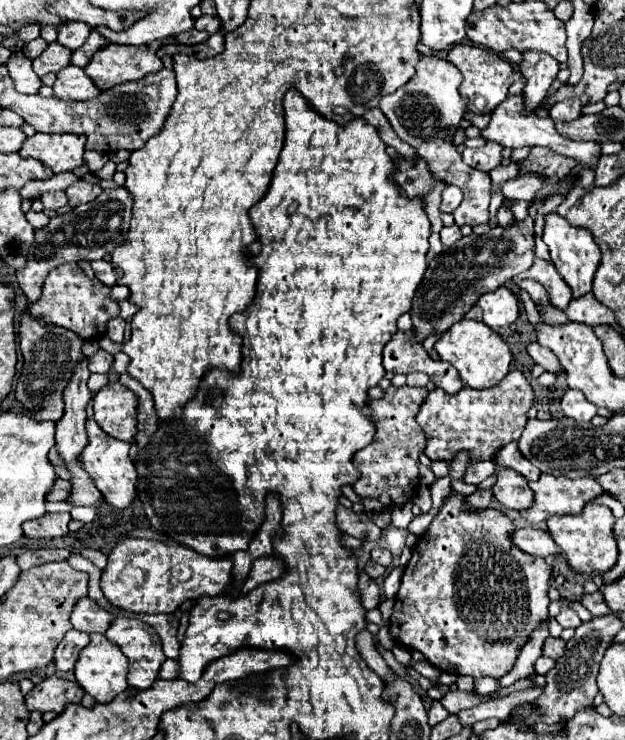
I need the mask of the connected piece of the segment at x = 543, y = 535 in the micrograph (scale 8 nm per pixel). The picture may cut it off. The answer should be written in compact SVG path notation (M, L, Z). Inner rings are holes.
M524 527L518 529L512 539L516 541L516 545L520 549L524 549L524 553L536 555L536 557L558 557L560 549L554 543L554 539L550 537L550 533L546 529L538 529L538 527Z

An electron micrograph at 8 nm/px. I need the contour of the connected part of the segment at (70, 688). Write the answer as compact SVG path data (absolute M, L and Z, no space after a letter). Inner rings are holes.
M56 675L40 681L28 695L26 705L30 711L56 711L62 713L62 707L68 703L80 703L84 691L74 681L60 679Z

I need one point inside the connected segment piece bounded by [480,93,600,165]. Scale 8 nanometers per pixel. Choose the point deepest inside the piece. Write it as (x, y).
(513, 125)

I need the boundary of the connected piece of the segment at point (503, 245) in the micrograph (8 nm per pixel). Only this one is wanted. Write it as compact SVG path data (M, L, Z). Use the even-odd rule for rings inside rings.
M528 215L524 221L514 221L510 227L492 227L484 235L468 235L432 259L416 289L412 303L412 323L416 337L424 341L428 335L444 333L452 323L458 323L466 311L476 305L478 297L502 287L514 275L530 269L534 263L534 219ZM526 225L526 231L524 227Z

